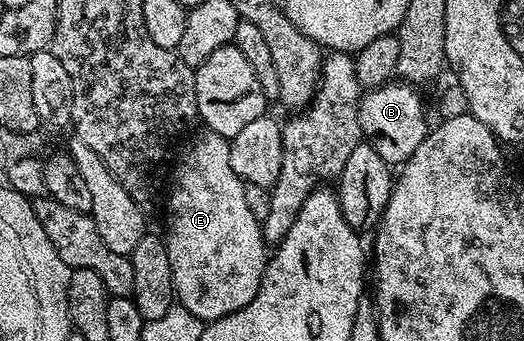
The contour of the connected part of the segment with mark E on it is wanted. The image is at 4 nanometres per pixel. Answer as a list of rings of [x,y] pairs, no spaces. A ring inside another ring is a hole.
[[[208,129],[202,130],[202,132],[202,135],[181,156],[179,156],[180,154],[176,156],[176,159],[178,159],[177,168],[173,171],[173,192],[169,195],[169,232],[164,232],[163,238],[167,249],[167,257],[171,261],[173,294],[176,302],[202,321],[212,321],[222,319],[239,309],[243,309],[249,304],[251,297],[255,297],[255,293],[261,284],[261,278],[265,276],[265,264],[267,262],[267,251],[265,255],[265,250],[267,250],[267,244],[265,234],[261,231],[262,220],[257,219],[255,213],[251,213],[251,208],[247,205],[246,183],[237,176],[235,169],[231,169],[230,140],[224,139],[219,133]]]

